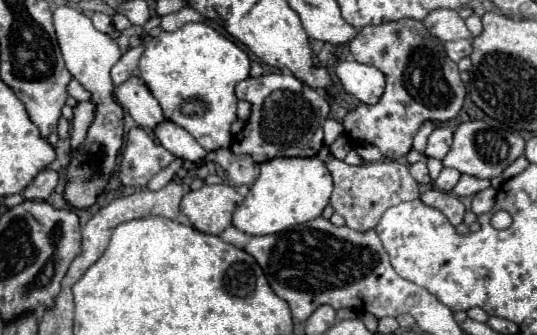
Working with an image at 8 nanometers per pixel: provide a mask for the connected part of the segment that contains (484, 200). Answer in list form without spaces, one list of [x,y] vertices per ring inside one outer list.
[[[486,188],[486,190],[478,192],[478,194],[474,194],[472,212],[474,212],[474,214],[490,212],[492,206],[494,206],[494,200],[496,200],[496,190],[494,190],[494,188]]]

